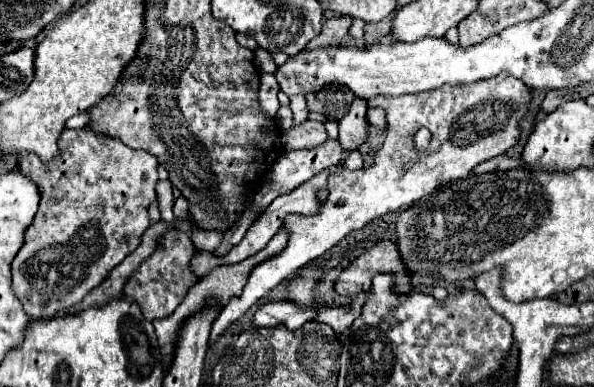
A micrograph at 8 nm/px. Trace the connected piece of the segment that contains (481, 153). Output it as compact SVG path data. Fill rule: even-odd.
M500 73L500 75L490 77L490 79L480 79L478 83L446 85L446 87L438 87L438 89L416 93L416 95L368 99L368 107L382 107L386 111L386 127L388 127L386 141L384 141L382 149L376 153L374 163L368 169L360 169L360 171L340 169L338 173L334 173L328 179L330 197L320 207L318 213L308 215L308 217L306 215L288 215L284 219L284 225L290 227L290 239L288 239L286 249L280 255L276 255L274 259L268 259L268 261L260 263L250 273L250 279L248 279L248 283L244 287L244 293L240 297L230 299L230 303L216 317L216 321L212 325L212 333L210 333L210 343L214 343L220 335L224 335L228 331L228 327L238 317L242 317L252 305L256 305L260 301L260 297L264 297L270 289L280 285L290 273L302 269L310 261L314 261L320 255L324 255L328 249L338 245L348 233L352 233L356 229L362 229L364 225L368 225L370 221L374 221L380 215L386 215L386 213L410 207L414 201L422 199L422 195L428 195L430 191L434 191L440 183L462 179L476 165L480 165L480 163L484 163L484 161L488 161L492 157L504 155L508 149L512 149L518 143L518 139L520 139L520 133L522 133L520 131L520 121L524 119L530 101L532 101L532 89L526 87L520 79L514 79L512 75L506 75L506 73ZM420 127L426 127L432 133L430 147L426 151L418 151L414 147L414 133Z

